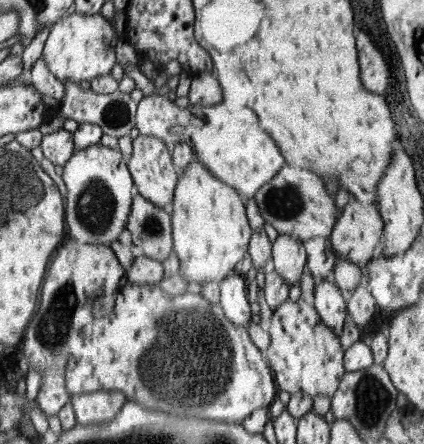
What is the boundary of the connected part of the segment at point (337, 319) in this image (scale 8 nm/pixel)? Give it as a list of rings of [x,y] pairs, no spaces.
[[[331,277],[315,280],[315,301],[313,305],[318,311],[322,324],[332,328],[334,333],[340,336],[344,329],[347,302]]]

